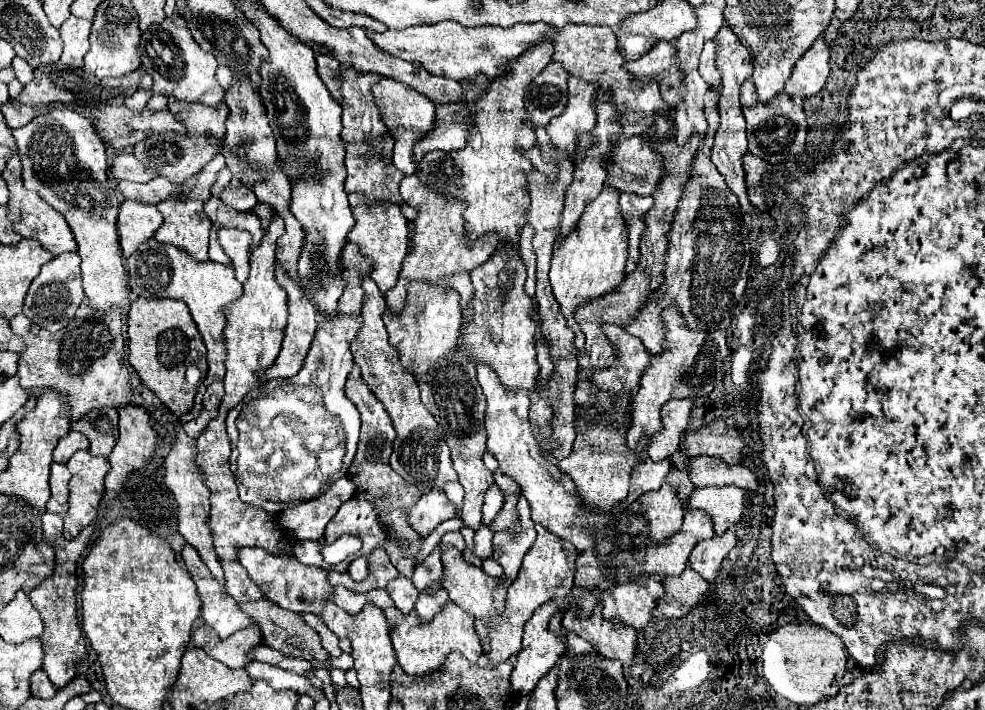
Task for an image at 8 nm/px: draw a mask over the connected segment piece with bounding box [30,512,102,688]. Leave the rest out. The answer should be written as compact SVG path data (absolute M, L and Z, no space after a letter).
M50 512L42 514L42 530L44 530L44 540L52 542L52 548L56 552L56 566L50 578L46 578L44 582L40 582L32 592L30 598L36 606L36 610L40 612L42 620L44 620L44 634L42 634L42 642L44 642L44 666L42 670L48 674L50 682L56 688L64 688L68 682L72 682L78 674L78 666L82 658L88 658L88 650L86 650L86 640L82 636L80 624L78 624L78 614L76 614L76 564L80 560L80 556L84 554L94 528L102 522L102 516L86 526L76 538L72 540L64 540L62 534L63 518L60 515Z

